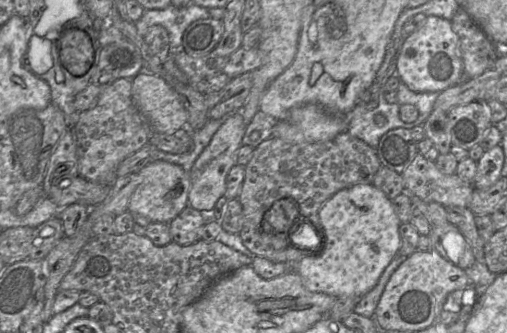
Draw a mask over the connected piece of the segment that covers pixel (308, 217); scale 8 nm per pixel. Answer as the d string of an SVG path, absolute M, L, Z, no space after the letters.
M342 132L324 142L293 143L270 137L254 148L252 157L245 166L245 177L238 199L243 209L243 226L239 235L244 245L255 255L278 263L298 263L309 250L300 249L291 242L291 235L301 223L312 224L321 233L321 245L326 241L319 220L322 205L338 191L356 184L372 184L374 175L381 166L377 149L363 140Z

